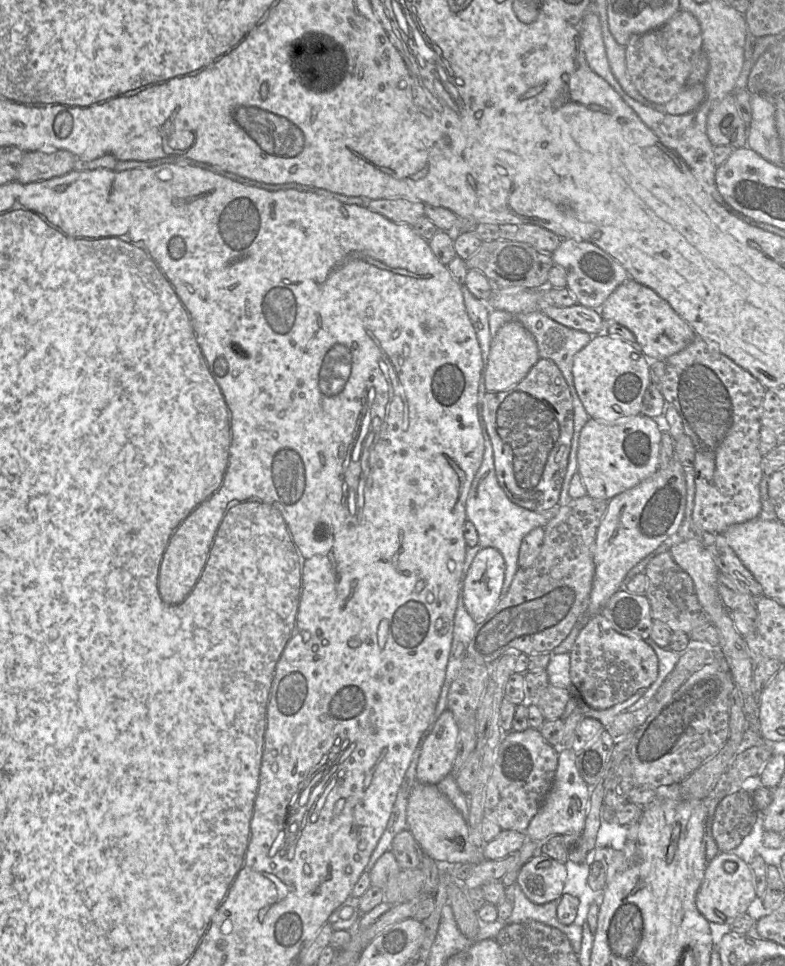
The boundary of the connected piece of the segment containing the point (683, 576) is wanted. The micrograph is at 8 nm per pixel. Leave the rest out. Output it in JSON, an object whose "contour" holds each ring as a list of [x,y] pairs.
{"contour":[[[670,552],[655,556],[646,566],[648,578],[645,593],[653,620],[664,623],[673,633],[689,634],[694,629],[709,623],[708,615],[700,604],[691,577],[674,561]]]}

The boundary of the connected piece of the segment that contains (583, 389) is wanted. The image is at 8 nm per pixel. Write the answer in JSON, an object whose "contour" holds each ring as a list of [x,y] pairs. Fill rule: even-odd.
{"contour":[[[607,334],[593,336],[591,341],[576,353],[572,367],[574,387],[590,418],[612,422],[624,417],[634,417],[641,414],[643,396],[651,384],[649,361],[637,342],[630,343],[619,336]],[[614,406],[619,406],[620,412],[616,412]]]}

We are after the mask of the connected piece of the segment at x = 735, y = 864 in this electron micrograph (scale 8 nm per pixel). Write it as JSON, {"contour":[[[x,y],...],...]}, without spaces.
{"contour":[[[720,852],[707,864],[703,882],[696,895],[696,906],[709,922],[725,924],[746,914],[756,897],[749,864],[735,854]]]}

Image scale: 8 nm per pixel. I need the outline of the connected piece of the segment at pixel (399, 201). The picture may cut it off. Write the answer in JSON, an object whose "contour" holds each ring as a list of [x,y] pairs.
{"contour":[[[379,198],[365,201],[361,206],[379,213],[396,223],[414,223],[425,216],[425,204],[402,198]]]}

